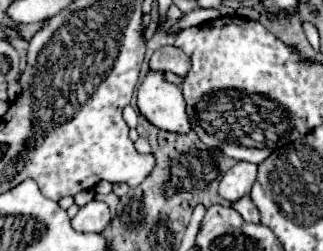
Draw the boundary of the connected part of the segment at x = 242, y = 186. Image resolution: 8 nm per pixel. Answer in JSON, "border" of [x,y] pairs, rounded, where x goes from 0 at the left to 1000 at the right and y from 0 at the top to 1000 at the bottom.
{"border":[[[737,645],[731,661],[718,661],[681,717],[681,749],[675,749],[681,781],[712,805],[731,805],[749,781],[774,773],[780,733],[793,717],[793,685],[799,685],[799,661],[774,645]]]}

